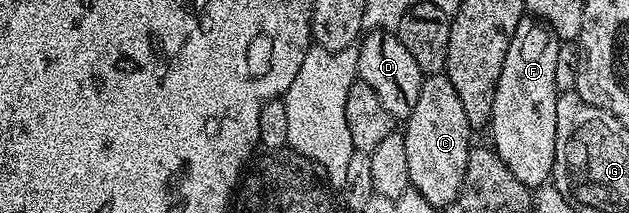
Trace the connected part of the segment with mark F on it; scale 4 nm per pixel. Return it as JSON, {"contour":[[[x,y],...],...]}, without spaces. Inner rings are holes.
{"contour":[[[523,17],[520,25],[516,25],[516,33],[512,33],[512,41],[508,45],[508,53],[504,53],[504,69],[500,69],[500,81],[496,85],[496,101],[492,105],[492,117],[488,128],[489,134],[494,134],[493,150],[504,161],[504,165],[508,165],[508,169],[512,173],[512,177],[516,177],[516,181],[522,183],[523,188],[537,189],[547,182],[554,174],[554,154],[556,153],[556,101],[559,97],[559,91],[556,89],[556,49],[559,40],[554,32],[546,25],[534,17]]]}

